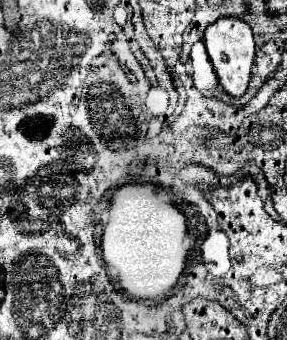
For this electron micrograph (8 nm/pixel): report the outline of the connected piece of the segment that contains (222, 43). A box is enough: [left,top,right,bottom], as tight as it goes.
[202,16,254,96]

